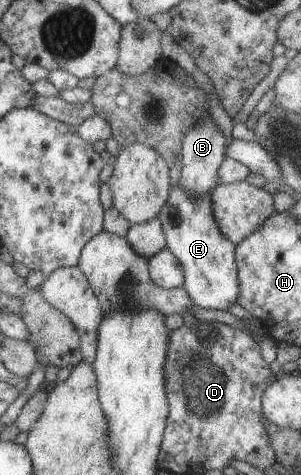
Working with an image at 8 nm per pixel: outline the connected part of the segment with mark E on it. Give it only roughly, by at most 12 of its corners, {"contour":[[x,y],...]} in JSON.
{"contour":[[179,184],[158,213],[182,286],[200,308],[225,310],[239,291],[235,245],[209,193]]}

